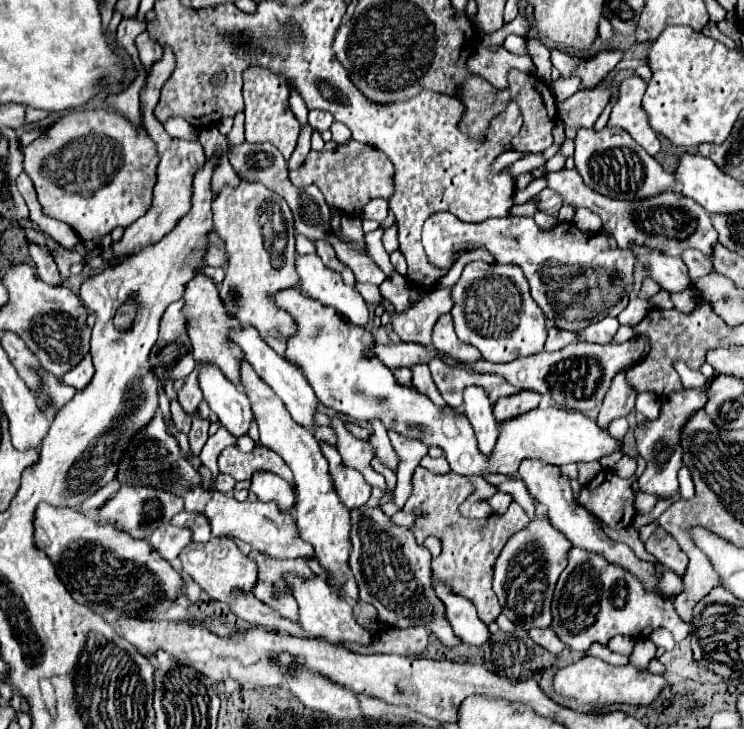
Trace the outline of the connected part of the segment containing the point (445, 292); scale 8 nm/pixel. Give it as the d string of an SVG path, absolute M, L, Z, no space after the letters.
M451 286L427 292L415 306L409 306L405 314L391 314L391 326L403 342L417 342L431 346L431 330L437 318L451 312L453 298Z

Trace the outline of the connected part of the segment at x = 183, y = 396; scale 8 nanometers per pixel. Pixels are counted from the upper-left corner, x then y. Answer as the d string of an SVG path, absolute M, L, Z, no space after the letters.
M193 370L187 378L185 378L185 386L177 392L181 406L185 408L187 414L195 414L199 402L203 400L201 396L201 388L199 388L199 380L197 380L197 372Z

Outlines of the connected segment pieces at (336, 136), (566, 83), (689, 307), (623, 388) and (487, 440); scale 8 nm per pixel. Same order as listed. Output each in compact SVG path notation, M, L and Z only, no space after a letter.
M335 122L331 126L331 134L333 134L333 142L337 142L337 144L347 144L351 140L349 128L345 124L341 124L341 122Z
M569 76L569 78L557 78L551 82L551 90L559 102L571 98L575 92L581 90L581 78L579 76Z
M687 288L681 294L671 294L671 300L675 302L675 308L681 310L681 312L693 312L693 308L695 308L699 298L701 296L697 296L697 292L693 288Z
M625 370L617 372L617 376L613 378L613 384L609 386L609 392L605 394L597 424L601 428L607 428L611 420L627 416L634 409L635 401L636 392L625 380Z
M465 388L465 416L469 418L475 436L477 436L477 446L481 454L491 456L495 442L497 442L497 422L493 416L493 406L489 402L489 396L483 388Z

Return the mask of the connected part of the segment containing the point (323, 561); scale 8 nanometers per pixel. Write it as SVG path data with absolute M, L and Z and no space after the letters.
M249 362L241 364L241 376L243 376L243 386L245 392L251 400L253 414L259 424L259 434L263 446L269 450L277 452L285 464L293 472L293 480L297 486L297 504L295 504L295 520L301 530L301 538L309 542L315 548L315 556L321 566L329 570L329 584L333 588L341 588L347 580L349 572L349 550L351 550L351 540L349 540L349 530L351 530L351 520L349 520L349 510L343 506L339 500L331 474L329 474L329 464L327 458L321 452L319 442L315 436L299 426L291 416L285 404L275 396L275 392L255 374Z

